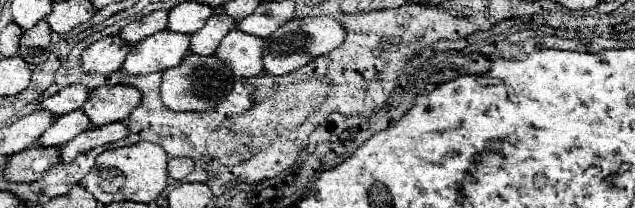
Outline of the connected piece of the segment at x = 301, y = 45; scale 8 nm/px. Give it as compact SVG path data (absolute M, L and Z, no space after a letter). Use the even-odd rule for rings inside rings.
M330 16L298 18L298 20L294 18L264 40L264 52L262 52L264 74L280 76L280 74L294 72L294 70L306 66L308 62L312 62L314 58L332 52L336 46L342 44L342 40L344 40L344 28L338 20L334 20Z

